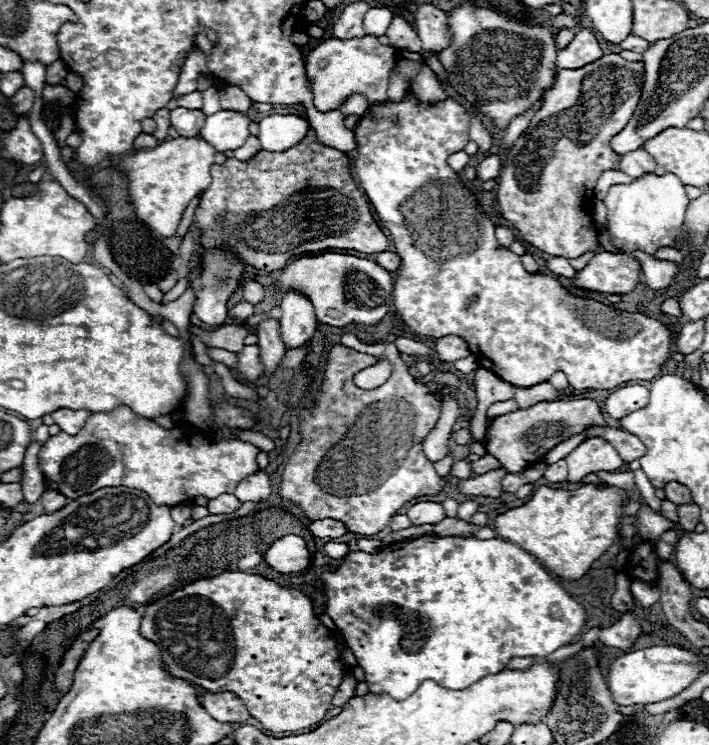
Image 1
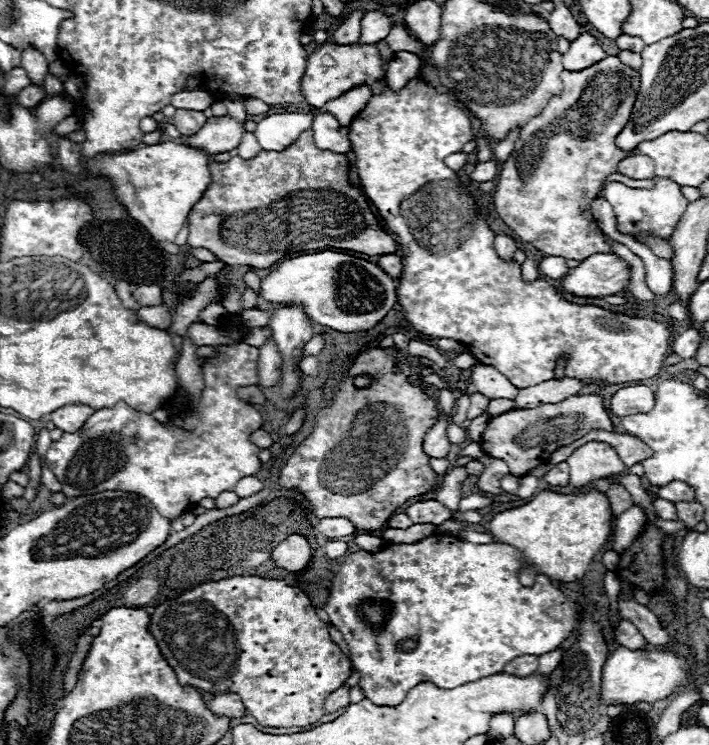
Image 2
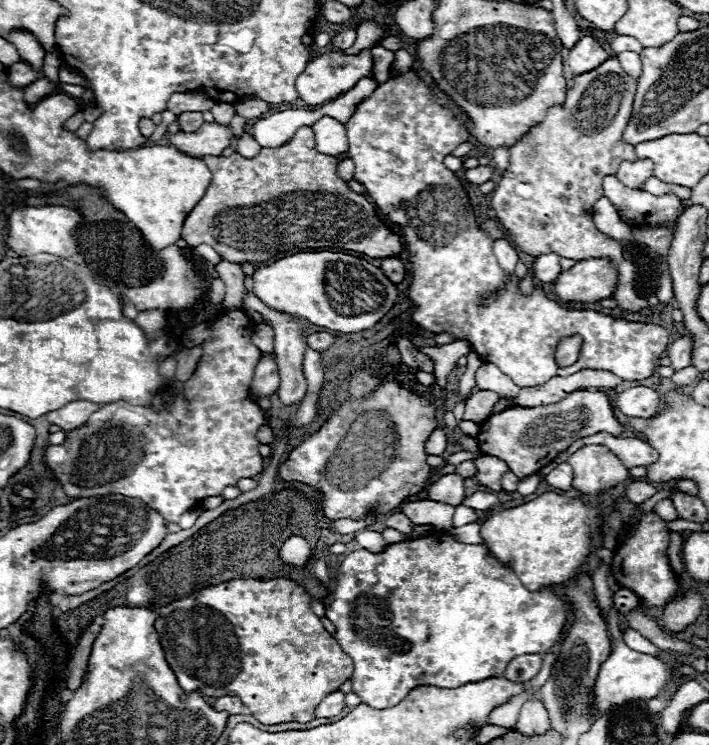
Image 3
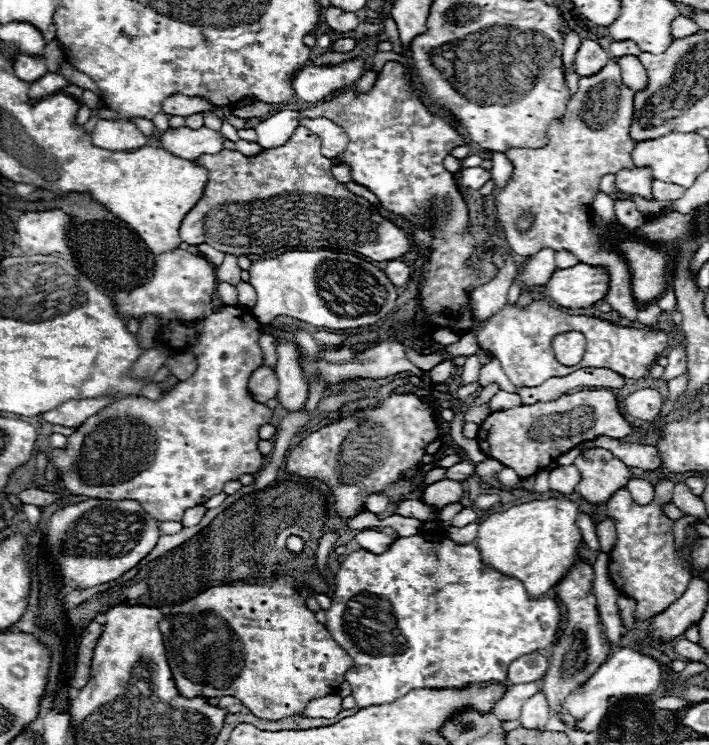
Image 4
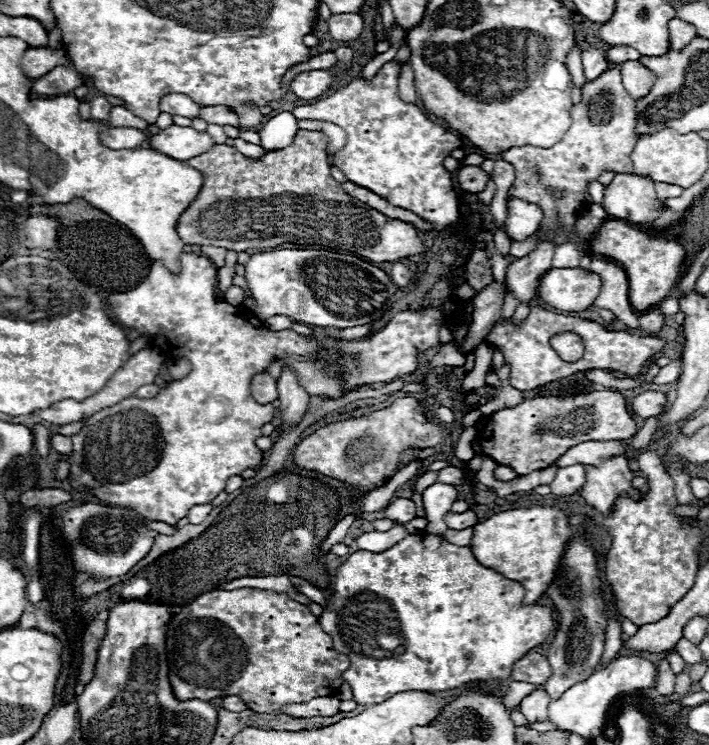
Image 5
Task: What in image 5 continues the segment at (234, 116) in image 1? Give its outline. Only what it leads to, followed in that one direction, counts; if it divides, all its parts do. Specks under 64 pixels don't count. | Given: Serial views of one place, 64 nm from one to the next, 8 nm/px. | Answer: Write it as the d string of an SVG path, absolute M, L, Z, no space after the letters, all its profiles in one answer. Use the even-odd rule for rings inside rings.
M168 126L160 134L152 136L150 146L162 154L168 154L176 160L190 160L202 152L208 152L216 146L208 132L198 132L190 126Z

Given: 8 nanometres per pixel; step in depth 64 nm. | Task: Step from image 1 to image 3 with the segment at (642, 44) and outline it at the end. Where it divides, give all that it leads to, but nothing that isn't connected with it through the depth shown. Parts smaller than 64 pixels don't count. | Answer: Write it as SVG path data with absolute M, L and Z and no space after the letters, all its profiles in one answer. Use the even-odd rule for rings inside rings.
M616 36L616 38L612 40L612 50L614 50L616 54L626 52L626 50L630 50L630 52L640 52L640 50L642 50L642 44L640 44L636 38L632 38L632 36Z

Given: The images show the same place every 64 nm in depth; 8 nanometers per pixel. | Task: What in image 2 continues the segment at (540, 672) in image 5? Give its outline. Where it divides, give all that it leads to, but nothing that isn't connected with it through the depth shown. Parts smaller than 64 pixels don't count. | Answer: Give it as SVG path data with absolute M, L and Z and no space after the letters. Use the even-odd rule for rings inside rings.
M520 656L512 662L508 662L504 666L504 672L516 674L516 676L528 676L528 674L536 672L536 668L538 668L538 658L536 656Z

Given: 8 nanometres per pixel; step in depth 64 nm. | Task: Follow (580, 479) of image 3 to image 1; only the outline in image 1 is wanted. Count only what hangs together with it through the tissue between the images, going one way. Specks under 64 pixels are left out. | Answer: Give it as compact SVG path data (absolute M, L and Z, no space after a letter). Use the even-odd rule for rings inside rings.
M588 438L580 446L576 446L566 458L568 464L568 480L580 482L586 474L596 470L614 472L624 462L614 450L614 446L602 438Z

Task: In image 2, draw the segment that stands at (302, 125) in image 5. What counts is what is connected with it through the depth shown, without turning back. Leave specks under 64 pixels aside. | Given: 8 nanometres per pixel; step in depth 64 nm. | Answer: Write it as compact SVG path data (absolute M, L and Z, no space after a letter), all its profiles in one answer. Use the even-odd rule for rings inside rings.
M316 114L312 130L314 142L320 150L332 150L338 154L346 154L352 150L348 140L348 128L342 126L332 114Z

